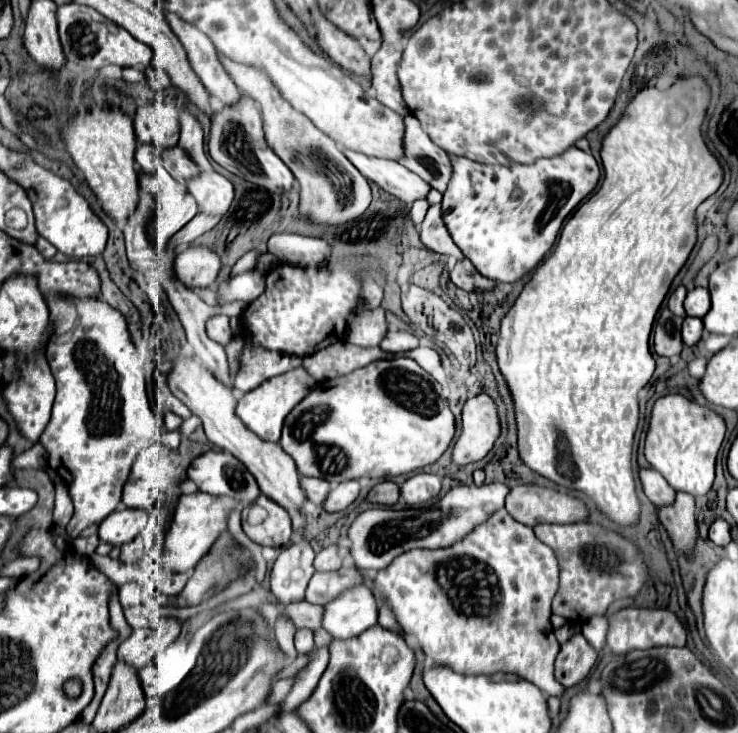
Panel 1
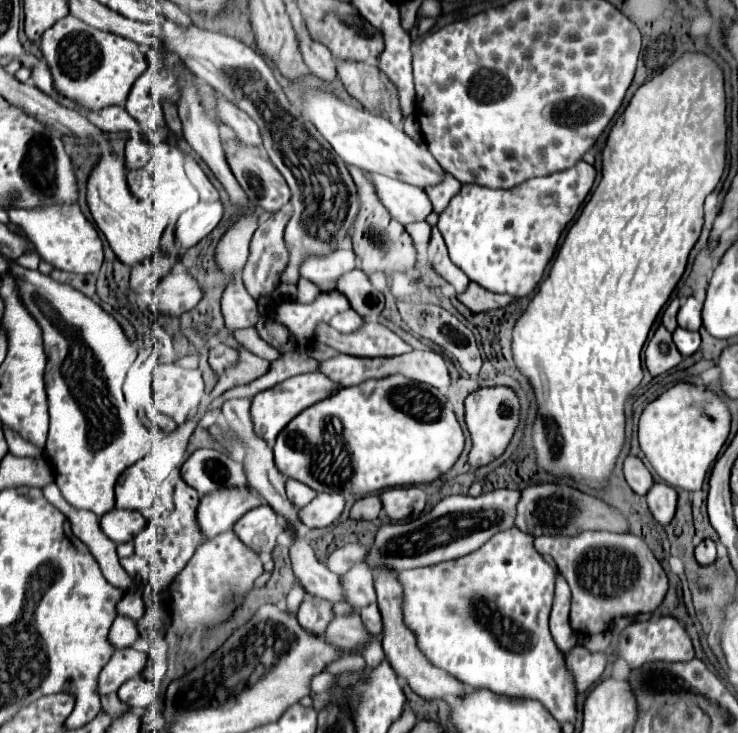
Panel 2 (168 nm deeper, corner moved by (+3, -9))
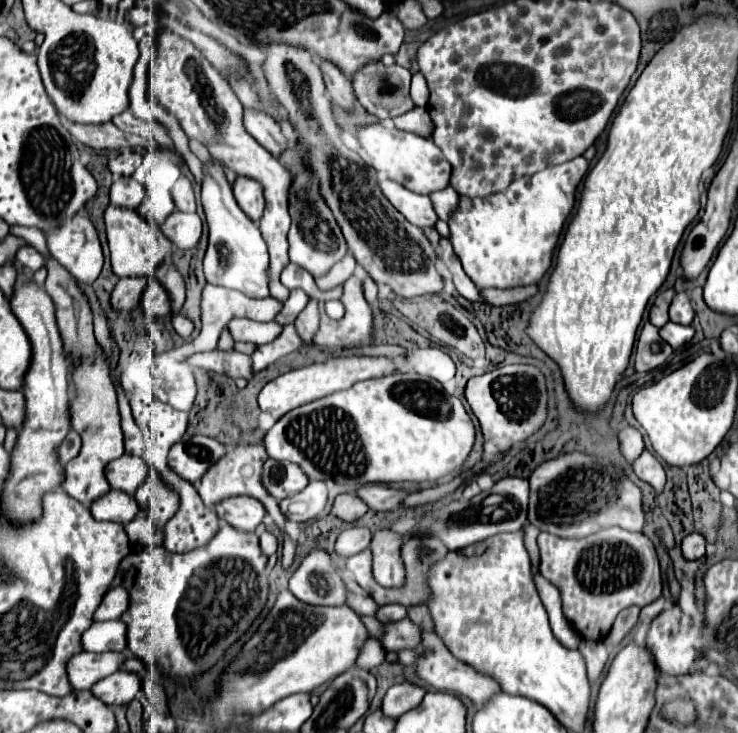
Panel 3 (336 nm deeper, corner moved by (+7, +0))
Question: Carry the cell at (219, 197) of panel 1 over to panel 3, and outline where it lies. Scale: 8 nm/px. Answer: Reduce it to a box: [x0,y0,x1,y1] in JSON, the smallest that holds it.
[162,211,202,251]

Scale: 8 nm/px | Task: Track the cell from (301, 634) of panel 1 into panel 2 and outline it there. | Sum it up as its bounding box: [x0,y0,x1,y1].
[298,598,332,636]

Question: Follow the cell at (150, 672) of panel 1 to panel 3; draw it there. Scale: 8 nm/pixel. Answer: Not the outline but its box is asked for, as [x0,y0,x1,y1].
[90,671,140,705]

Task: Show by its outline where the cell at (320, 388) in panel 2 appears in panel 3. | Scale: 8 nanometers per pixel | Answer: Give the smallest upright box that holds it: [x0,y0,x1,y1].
[258,355,396,419]

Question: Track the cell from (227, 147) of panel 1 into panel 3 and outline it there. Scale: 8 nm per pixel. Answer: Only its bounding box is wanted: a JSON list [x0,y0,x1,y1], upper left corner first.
[232,177,264,223]

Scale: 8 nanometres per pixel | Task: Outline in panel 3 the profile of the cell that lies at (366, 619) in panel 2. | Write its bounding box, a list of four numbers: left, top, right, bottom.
[378,605,408,623]

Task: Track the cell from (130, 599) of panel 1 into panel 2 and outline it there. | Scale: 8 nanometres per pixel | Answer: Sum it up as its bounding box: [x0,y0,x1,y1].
[110,616,138,648]

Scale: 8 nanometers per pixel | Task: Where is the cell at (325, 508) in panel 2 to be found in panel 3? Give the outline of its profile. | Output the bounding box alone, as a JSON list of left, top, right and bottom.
[278,481,328,523]

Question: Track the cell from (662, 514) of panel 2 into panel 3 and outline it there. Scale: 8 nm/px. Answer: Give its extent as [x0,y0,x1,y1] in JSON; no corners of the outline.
[632,449,666,493]

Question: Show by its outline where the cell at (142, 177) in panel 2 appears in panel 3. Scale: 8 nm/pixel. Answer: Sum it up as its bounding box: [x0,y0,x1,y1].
[110,177,146,209]

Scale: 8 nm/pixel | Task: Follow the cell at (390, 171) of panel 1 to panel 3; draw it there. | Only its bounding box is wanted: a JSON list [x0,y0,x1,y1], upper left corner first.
[380,179,436,227]

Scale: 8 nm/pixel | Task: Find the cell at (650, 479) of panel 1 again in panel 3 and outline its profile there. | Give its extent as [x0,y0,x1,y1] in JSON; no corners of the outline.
[618,425,644,461]

